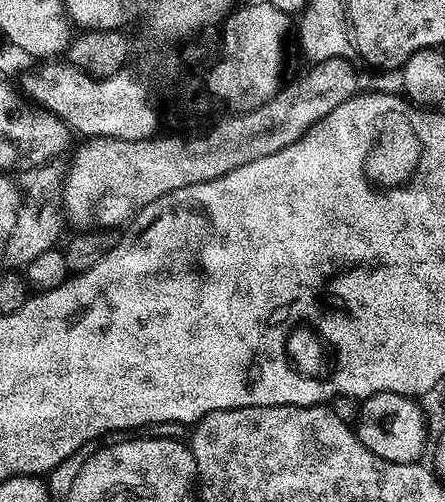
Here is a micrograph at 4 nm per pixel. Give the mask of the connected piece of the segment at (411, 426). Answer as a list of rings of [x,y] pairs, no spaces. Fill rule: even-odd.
[[[376,393],[361,400],[356,420],[358,440],[364,449],[372,449],[376,457],[397,463],[417,463],[426,447],[426,419],[409,395],[400,393]]]

